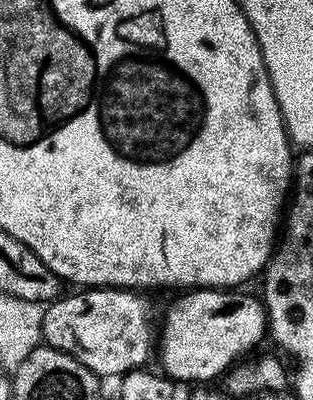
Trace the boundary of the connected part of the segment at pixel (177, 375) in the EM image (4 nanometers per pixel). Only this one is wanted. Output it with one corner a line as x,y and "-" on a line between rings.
198,288
196,290
186,291
169,309
165,312
165,317
160,317
159,320
159,343
156,345
155,352
159,357
161,355
161,365
159,365
160,371
164,375
168,376
170,380
174,382
180,382
180,380
197,380
193,382
213,382
213,379
224,377
228,373
229,369
234,367
235,362
240,361
247,352
251,351
261,339
266,339
267,336
267,317
265,314
264,303
260,299
257,300
253,296
248,296
247,293
241,292
245,290
222,290
220,288

